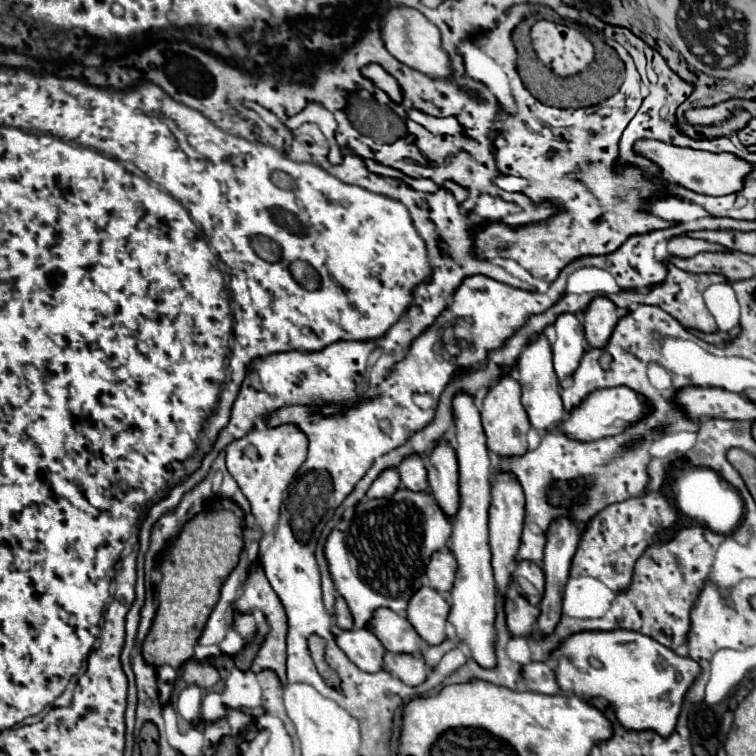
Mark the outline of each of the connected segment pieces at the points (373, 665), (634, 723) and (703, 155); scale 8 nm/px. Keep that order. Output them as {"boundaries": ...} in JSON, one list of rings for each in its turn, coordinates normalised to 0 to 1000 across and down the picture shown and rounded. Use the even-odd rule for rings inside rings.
{"boundaries":[[[[463,832],[452,835],[447,843],[447,856],[458,864],[458,869],[474,880],[484,890],[497,890],[508,882],[508,853],[500,843],[487,832]]],[[[825,832],[810,837],[762,837],[762,843],[751,843],[730,869],[741,869],[733,888],[743,911],[757,911],[770,925],[799,922],[812,933],[815,948],[828,964],[862,964],[876,975],[884,975],[894,962],[905,919],[926,893],[926,880],[918,872],[894,866],[857,840]],[[870,869],[878,869],[884,880],[878,888],[865,882]]],[[[847,184],[836,192],[836,200],[841,205],[849,205],[868,216],[878,234],[894,245],[902,245],[918,255],[931,255],[931,258],[963,258],[974,255],[981,250],[984,231],[997,224],[997,218],[987,216],[984,210],[976,210],[968,202],[937,202],[937,200],[918,200],[918,197],[905,197],[905,194],[892,194],[876,187],[865,184]]]]}

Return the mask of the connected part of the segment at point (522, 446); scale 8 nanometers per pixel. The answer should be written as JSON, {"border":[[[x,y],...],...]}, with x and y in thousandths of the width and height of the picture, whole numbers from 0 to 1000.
{"border":[[[675,496],[664,499],[659,509],[653,509],[640,530],[638,530],[638,567],[643,575],[643,591],[646,597],[661,602],[661,604],[688,604],[696,599],[696,575],[701,570],[698,549],[688,533],[688,509]]]}

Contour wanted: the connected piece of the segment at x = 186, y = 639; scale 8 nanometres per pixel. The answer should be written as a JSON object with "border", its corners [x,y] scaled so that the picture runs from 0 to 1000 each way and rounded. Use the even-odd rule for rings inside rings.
{"border":[[[270,676],[241,697],[235,713],[225,724],[225,737],[217,747],[209,784],[212,798],[188,853],[188,869],[196,880],[225,880],[235,885],[254,872],[257,853],[291,790],[291,776],[315,745],[323,724],[320,718],[317,687],[304,676]],[[286,745],[291,745],[291,750],[286,750]]]}

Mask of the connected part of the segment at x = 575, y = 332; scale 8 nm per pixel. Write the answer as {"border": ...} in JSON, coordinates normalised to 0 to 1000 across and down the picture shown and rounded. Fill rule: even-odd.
{"border":[[[746,414],[735,422],[733,435],[735,435],[735,454],[730,456],[733,491],[738,501],[749,501],[759,496],[775,464],[772,433],[767,430],[762,417]]]}

